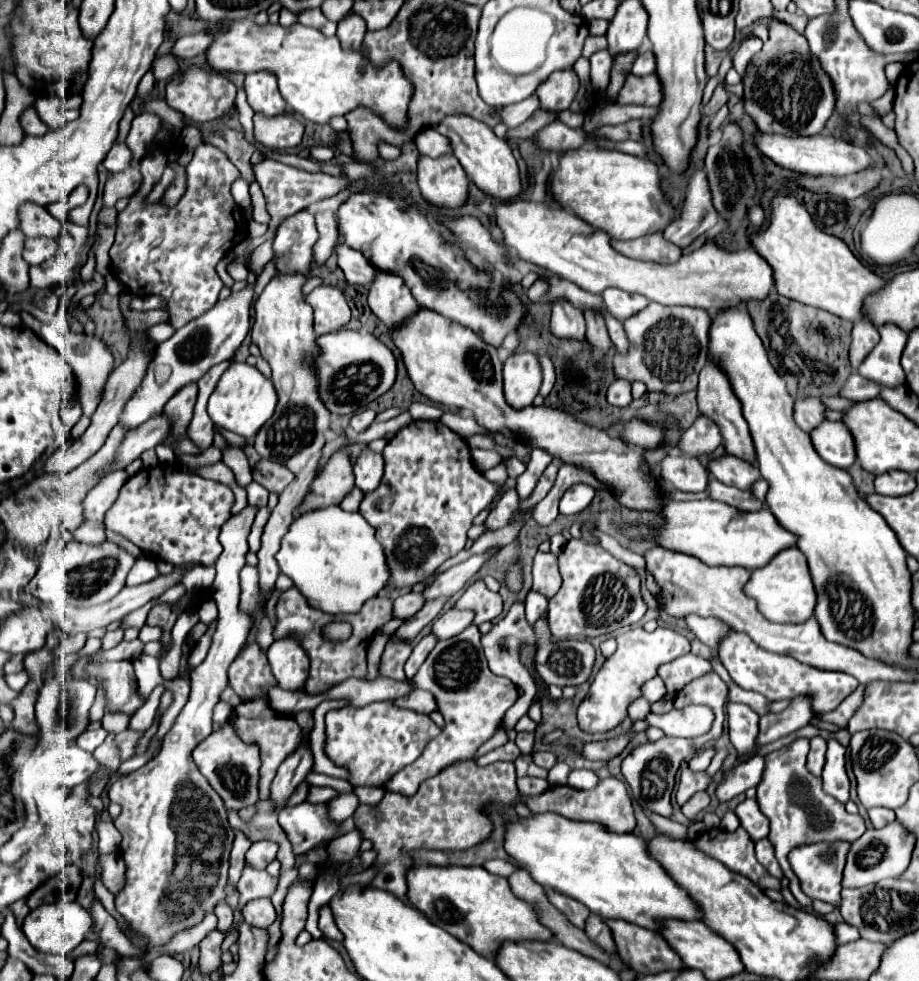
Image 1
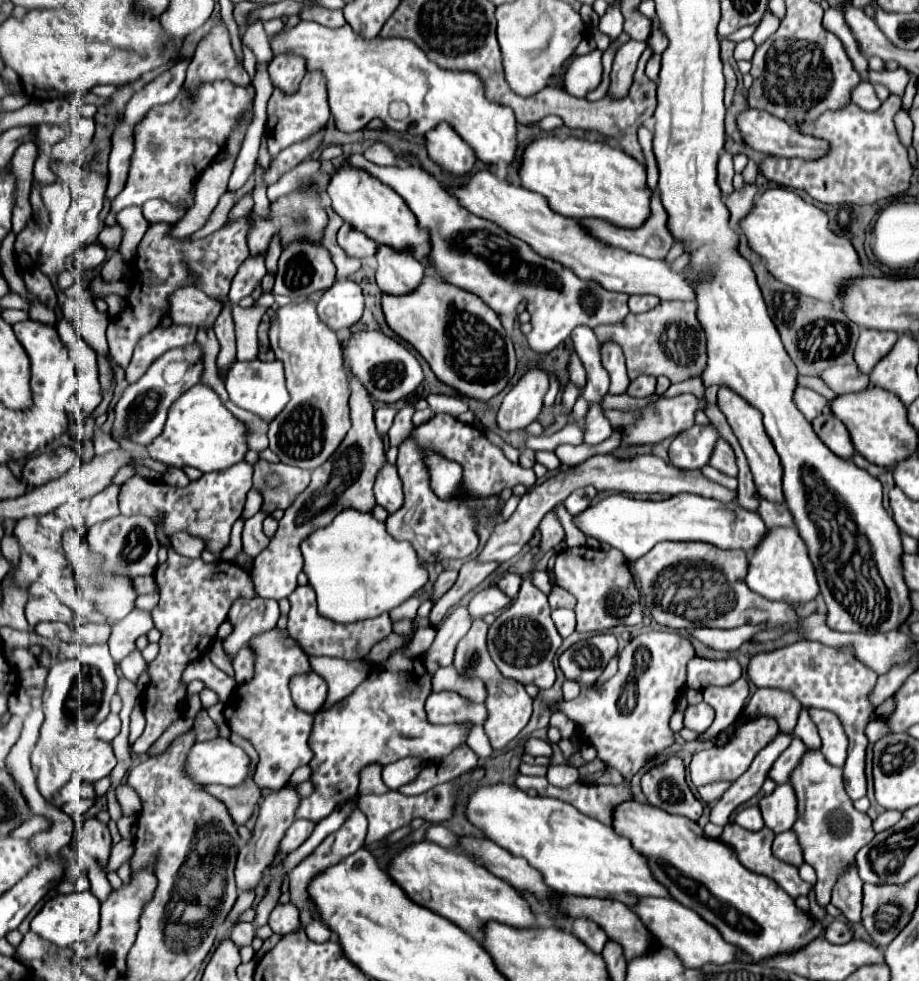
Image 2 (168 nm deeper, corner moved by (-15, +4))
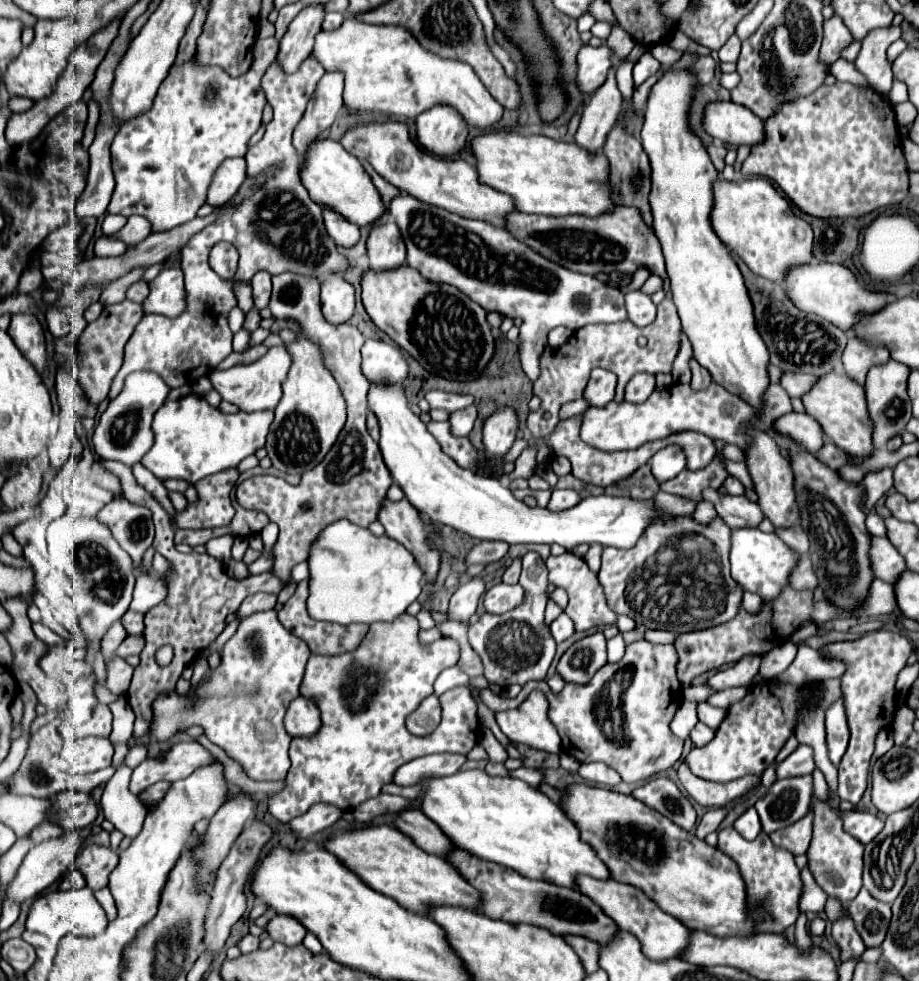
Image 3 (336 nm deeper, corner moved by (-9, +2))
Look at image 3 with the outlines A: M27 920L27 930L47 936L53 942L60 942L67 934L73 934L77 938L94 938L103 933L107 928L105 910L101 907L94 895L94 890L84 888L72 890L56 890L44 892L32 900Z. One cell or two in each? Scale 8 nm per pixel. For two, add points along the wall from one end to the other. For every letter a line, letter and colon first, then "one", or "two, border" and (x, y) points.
A: one

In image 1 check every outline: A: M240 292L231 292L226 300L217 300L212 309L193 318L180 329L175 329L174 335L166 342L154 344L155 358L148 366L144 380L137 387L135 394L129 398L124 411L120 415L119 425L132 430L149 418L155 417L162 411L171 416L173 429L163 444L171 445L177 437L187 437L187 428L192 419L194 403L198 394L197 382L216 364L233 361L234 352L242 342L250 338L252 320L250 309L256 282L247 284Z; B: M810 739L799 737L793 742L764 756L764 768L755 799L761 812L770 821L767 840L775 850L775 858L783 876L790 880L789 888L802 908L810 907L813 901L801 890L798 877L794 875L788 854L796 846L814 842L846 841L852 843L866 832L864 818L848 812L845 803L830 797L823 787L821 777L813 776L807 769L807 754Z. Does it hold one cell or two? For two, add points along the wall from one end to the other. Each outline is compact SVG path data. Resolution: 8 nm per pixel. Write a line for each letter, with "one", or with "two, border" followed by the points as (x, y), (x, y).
A: two, border (196, 383), (190, 381), (183, 385), (167, 401), (162, 408), (163, 410)
B: one

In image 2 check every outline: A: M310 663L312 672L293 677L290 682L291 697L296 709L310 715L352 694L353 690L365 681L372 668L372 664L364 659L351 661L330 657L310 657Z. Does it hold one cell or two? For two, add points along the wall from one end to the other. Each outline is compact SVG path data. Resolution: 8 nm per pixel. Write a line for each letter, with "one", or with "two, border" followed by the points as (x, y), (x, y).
A: two, border (312, 671), (314, 670), (327, 686), (324, 707)

